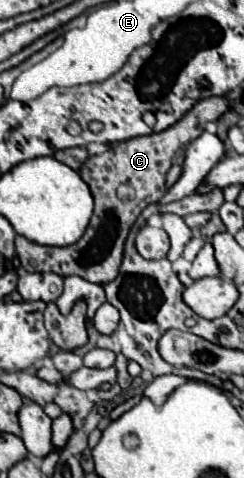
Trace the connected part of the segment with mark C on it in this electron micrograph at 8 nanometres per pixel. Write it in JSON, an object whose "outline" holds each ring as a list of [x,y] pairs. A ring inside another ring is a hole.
{"outline":[[[224,97],[200,99],[172,127],[160,133],[116,143],[102,155],[88,157],[80,169],[80,177],[86,181],[94,197],[94,215],[90,219],[88,229],[74,245],[68,245],[68,247],[44,247],[18,235],[16,255],[22,267],[26,271],[50,271],[60,277],[78,275],[98,285],[104,285],[116,279],[122,263],[122,255],[124,255],[124,243],[132,223],[138,219],[144,207],[148,207],[150,203],[158,203],[166,193],[166,173],[172,167],[172,157],[182,147],[186,147],[192,139],[196,139],[204,131],[204,125],[208,121],[216,121],[224,111],[228,111],[228,101]],[[122,185],[130,187],[130,195],[118,193]]]}

